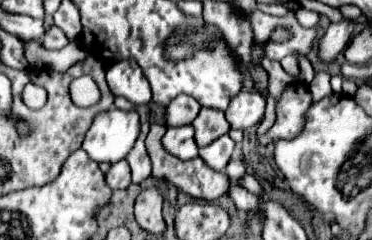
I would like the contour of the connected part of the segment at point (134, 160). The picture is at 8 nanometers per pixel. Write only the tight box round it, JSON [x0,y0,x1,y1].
[125,122,151,184]

